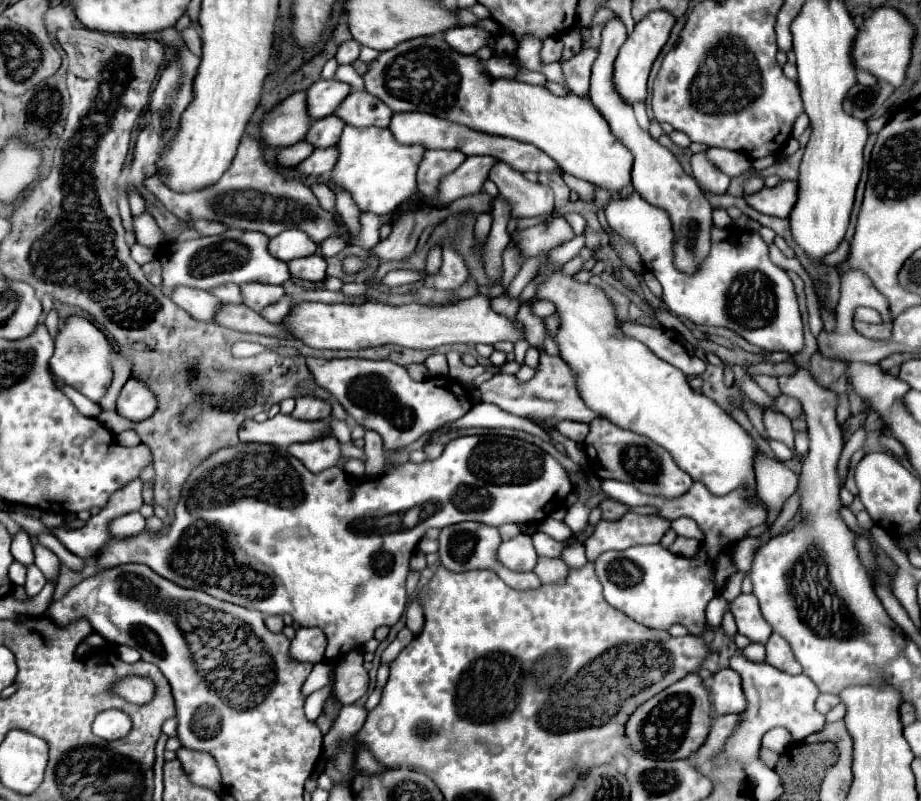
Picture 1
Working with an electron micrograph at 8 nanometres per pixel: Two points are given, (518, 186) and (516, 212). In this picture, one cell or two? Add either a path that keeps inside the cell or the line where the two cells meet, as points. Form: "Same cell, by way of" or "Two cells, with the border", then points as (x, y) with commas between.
Same cell, by way of (523, 199)

